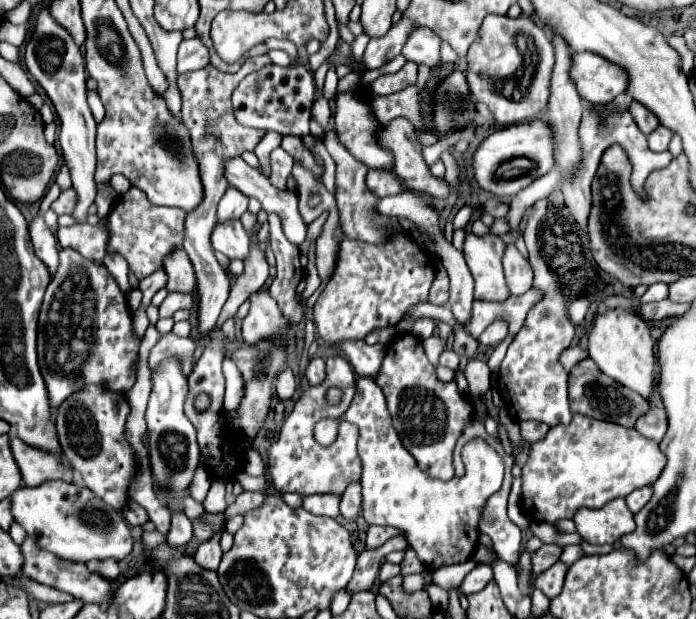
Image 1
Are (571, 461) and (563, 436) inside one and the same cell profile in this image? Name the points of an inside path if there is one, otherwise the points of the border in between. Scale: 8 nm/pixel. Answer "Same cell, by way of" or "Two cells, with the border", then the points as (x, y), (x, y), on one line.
Same cell, by way of (565, 450)

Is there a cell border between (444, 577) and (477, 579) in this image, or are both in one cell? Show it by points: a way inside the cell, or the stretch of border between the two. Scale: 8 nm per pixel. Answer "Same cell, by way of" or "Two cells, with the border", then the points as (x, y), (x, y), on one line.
Two cells, with the border (459, 588), (460, 584), (465, 580), (465, 577), (476, 567), (476, 564)

